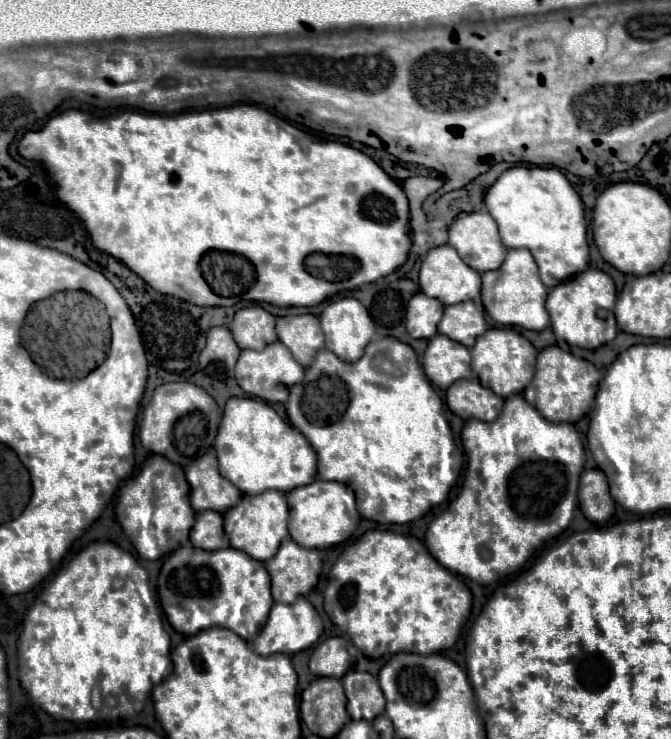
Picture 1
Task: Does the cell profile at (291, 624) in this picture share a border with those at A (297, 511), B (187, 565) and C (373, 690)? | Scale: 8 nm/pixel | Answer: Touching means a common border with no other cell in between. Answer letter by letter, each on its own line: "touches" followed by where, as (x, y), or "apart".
A: apart
B: touches (265, 622)
C: apart

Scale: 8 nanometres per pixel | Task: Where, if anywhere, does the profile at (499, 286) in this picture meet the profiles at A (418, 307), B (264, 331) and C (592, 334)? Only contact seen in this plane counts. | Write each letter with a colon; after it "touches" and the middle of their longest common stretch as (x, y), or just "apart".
A: apart
B: apart
C: touches (546, 309)

